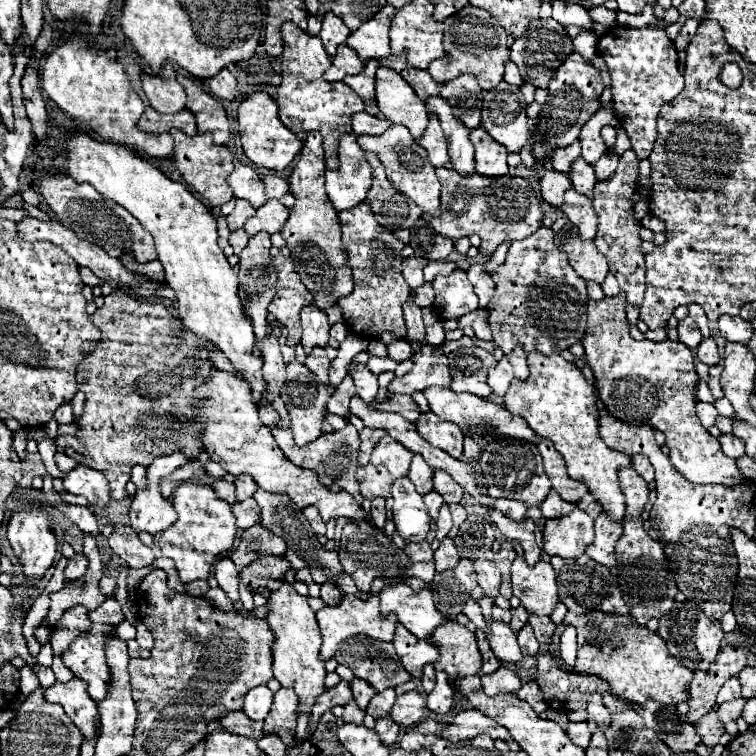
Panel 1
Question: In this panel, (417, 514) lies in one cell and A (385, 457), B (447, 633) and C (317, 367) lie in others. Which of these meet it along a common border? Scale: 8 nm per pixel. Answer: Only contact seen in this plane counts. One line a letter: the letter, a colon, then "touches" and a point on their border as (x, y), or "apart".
A: touches (393, 481)
B: apart
C: apart

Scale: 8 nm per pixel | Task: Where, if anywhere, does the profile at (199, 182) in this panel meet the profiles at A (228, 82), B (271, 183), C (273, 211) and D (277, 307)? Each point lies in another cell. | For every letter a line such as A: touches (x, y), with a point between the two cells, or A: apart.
A: apart
B: apart
C: apart
D: apart

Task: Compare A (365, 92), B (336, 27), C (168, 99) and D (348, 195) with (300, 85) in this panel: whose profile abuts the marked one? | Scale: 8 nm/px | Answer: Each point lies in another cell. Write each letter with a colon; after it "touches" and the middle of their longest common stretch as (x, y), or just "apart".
A: touches (352, 89)
B: touches (324, 46)
C: apart
D: touches (337, 151)

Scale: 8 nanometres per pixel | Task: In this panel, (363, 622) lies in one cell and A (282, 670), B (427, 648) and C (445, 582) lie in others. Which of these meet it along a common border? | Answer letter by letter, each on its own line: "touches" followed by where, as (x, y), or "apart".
A: touches (321, 636)
B: touches (394, 632)
C: apart

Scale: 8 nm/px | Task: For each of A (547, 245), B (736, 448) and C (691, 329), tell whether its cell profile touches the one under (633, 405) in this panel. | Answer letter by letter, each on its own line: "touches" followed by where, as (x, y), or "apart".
A: touches (586, 320)
B: touches (723, 451)
C: touches (685, 345)

